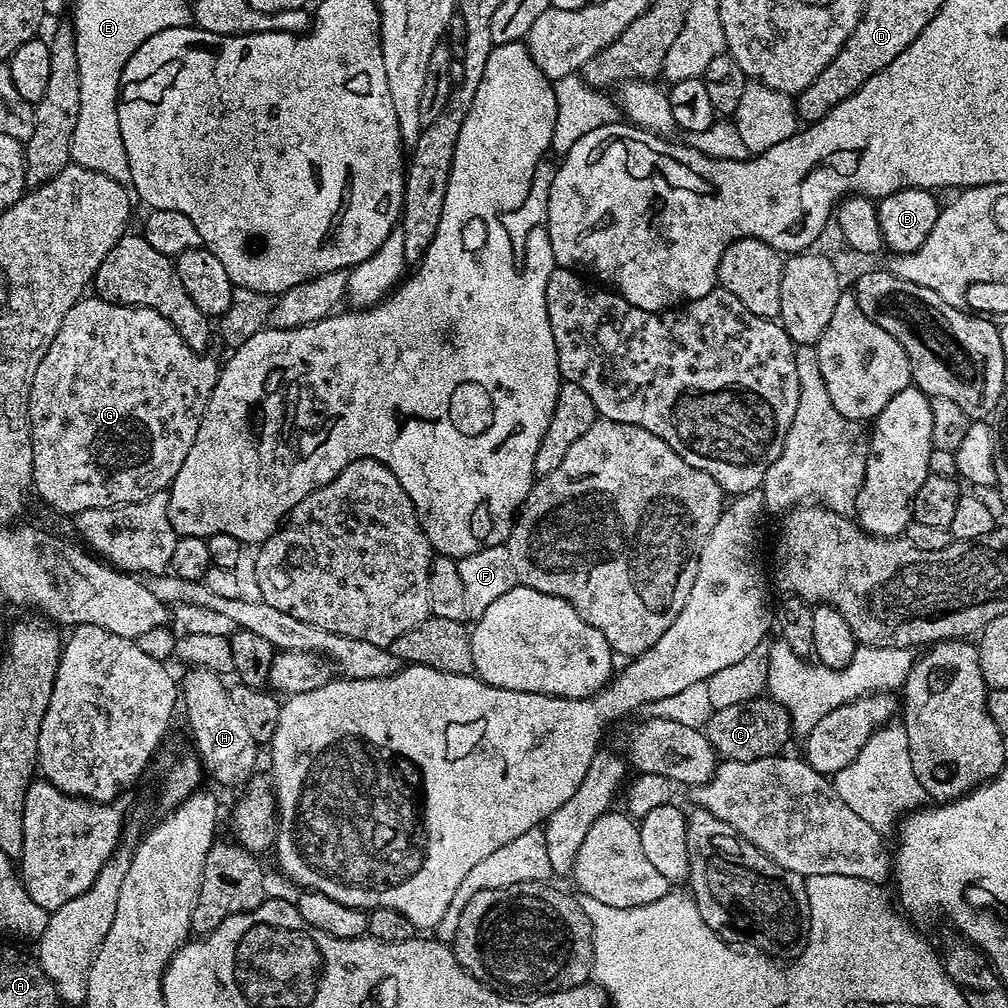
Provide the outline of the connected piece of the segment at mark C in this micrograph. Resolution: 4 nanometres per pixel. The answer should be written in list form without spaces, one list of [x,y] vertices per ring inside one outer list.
[[[771,698],[738,702],[715,710],[711,715],[702,731],[721,761],[754,762],[758,758],[777,755],[783,749],[780,747],[793,735],[787,710]]]

